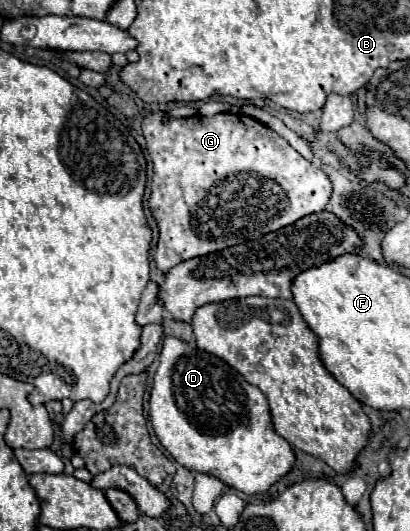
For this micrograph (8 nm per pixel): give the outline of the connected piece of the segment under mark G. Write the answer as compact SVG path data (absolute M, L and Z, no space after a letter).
M157 110L145 116L141 128L153 162L149 208L159 228L153 260L161 272L167 272L183 260L259 238L289 226L299 218L317 214L331 198L331 180L319 166L305 160L277 132L245 114L223 112L209 118L169 118L169 112Z

